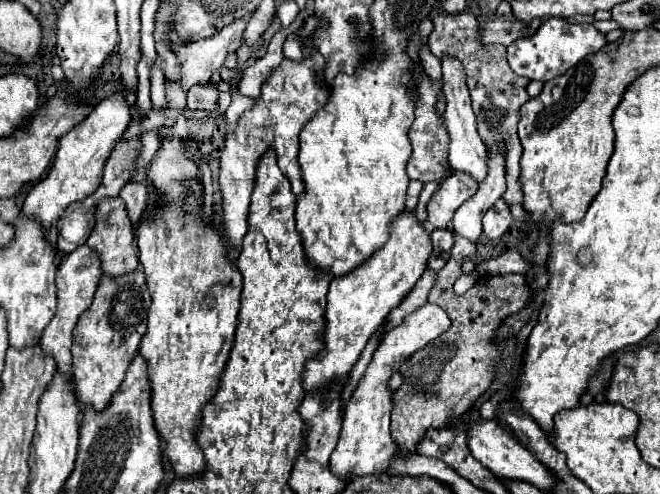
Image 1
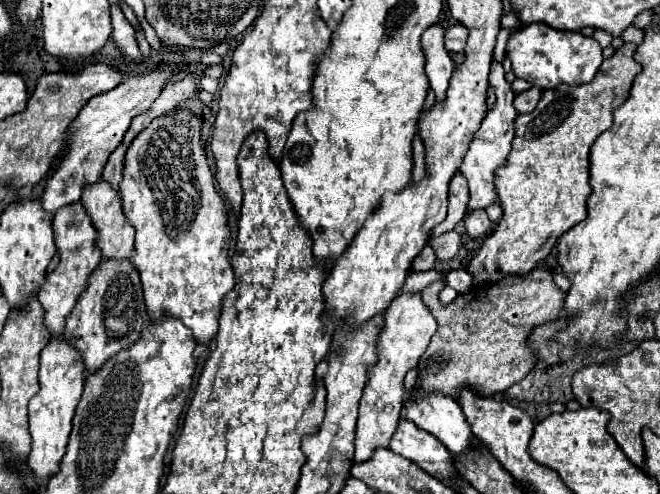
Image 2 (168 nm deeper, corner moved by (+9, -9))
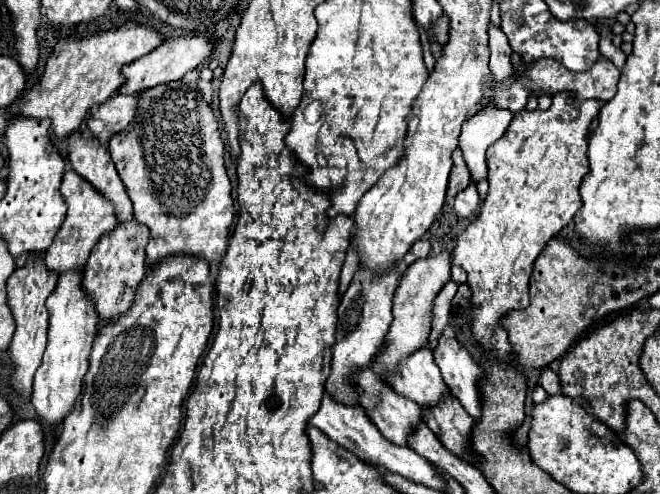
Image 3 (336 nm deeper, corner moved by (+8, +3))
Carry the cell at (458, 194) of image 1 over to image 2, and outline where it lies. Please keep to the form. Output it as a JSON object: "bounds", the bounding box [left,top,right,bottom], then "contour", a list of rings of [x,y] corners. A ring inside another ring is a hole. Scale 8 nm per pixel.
{"bounds":[429,172,469,236],"contour":[[[459,172],[453,176],[451,184],[449,184],[449,208],[447,208],[447,218],[437,224],[429,236],[441,236],[443,232],[453,230],[465,216],[467,210],[467,202],[469,202],[469,186],[465,176],[461,176]]]}

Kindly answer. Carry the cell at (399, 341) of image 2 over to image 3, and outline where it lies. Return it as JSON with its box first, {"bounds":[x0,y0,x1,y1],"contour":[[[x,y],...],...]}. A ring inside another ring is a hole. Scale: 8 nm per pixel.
{"bounds":[372,250,452,378],"contour":[[[442,250],[436,256],[416,260],[404,272],[402,282],[394,296],[394,322],[386,334],[386,348],[382,350],[378,360],[372,364],[372,370],[380,378],[384,378],[384,372],[394,372],[402,358],[426,346],[430,336],[430,326],[432,326],[432,304],[440,288],[450,280],[450,268],[452,268],[452,250]]]}

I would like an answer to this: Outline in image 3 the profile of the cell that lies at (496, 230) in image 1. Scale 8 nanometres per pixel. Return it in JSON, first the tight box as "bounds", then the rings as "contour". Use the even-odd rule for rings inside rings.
{"bounds":[454,184,480,218],"contour":[[[470,184],[466,190],[458,192],[456,200],[454,200],[454,212],[460,216],[460,218],[470,218],[476,214],[480,206],[480,196],[476,192],[476,184]]]}

